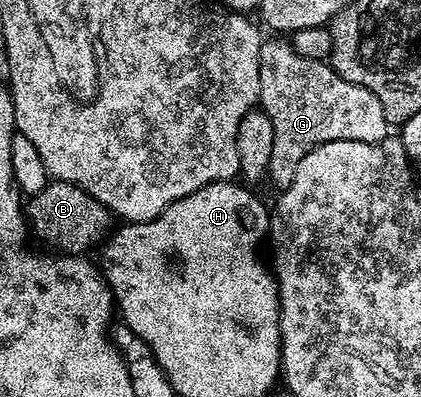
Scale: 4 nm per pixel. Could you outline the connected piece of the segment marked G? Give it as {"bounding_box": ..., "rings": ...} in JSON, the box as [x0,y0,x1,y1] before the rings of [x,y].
{"bounding_box":[259,38,388,189],"rings":[[[286,38],[267,39],[260,50],[259,105],[273,124],[272,158],[268,176],[279,189],[294,180],[296,166],[305,154],[324,142],[359,140],[381,144],[387,139],[388,121],[384,106],[372,90],[342,80],[329,63],[295,52]]]}

